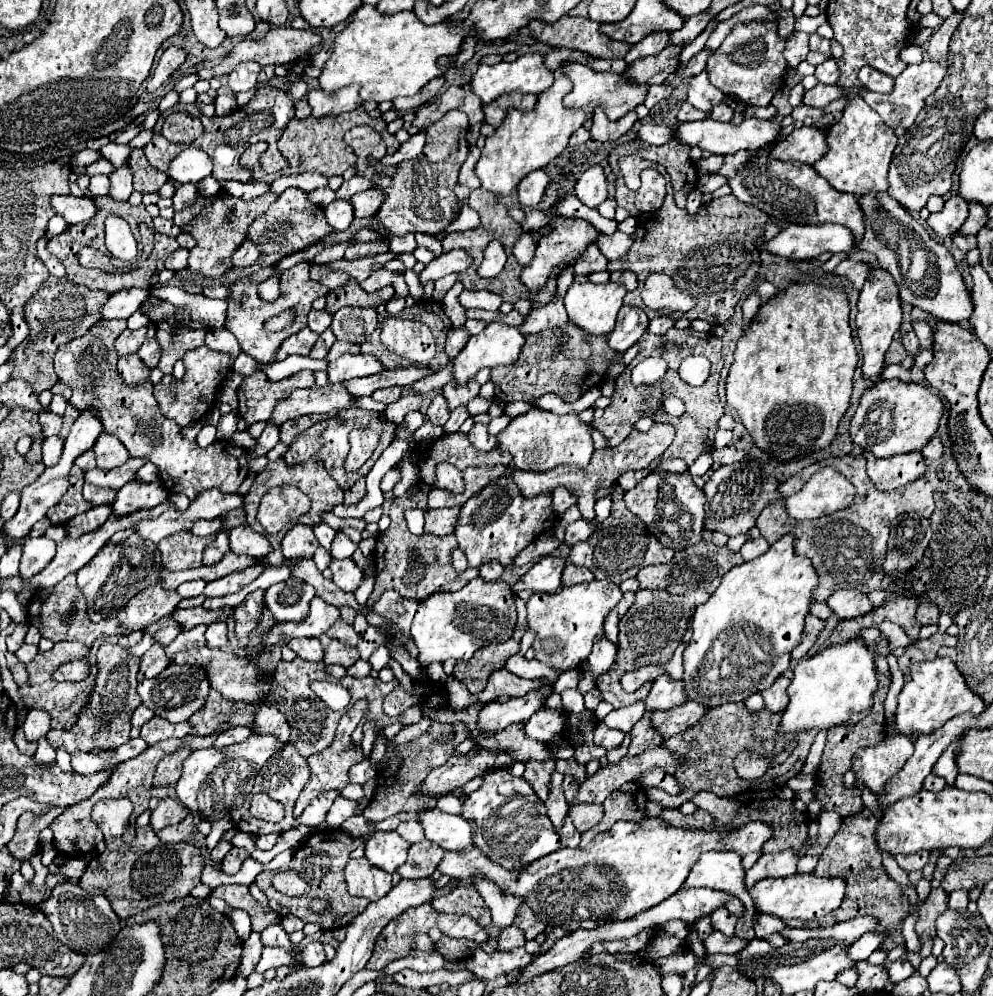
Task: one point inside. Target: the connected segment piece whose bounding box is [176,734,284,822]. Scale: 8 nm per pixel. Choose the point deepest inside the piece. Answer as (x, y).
(214, 782)

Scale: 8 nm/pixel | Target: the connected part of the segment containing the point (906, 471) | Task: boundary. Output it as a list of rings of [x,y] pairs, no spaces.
[[[864,452],[868,476],[878,490],[894,490],[914,480],[922,478],[926,472],[926,462],[920,452],[896,454],[890,458],[876,458],[872,452]]]

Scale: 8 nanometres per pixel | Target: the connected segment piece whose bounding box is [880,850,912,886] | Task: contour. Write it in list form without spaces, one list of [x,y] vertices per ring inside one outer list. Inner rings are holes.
[[[880,850],[882,852],[882,861],[884,867],[886,868],[886,872],[888,875],[899,885],[899,886],[912,886],[909,881],[909,873],[902,868],[900,868],[893,858],[892,854]]]

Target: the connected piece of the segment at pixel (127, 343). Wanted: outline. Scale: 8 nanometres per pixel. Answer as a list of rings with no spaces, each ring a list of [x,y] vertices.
[[[140,328],[140,330],[124,330],[118,338],[116,338],[116,352],[120,354],[120,356],[126,356],[129,354],[134,354],[140,346],[142,346],[142,342],[146,340],[146,328]]]

